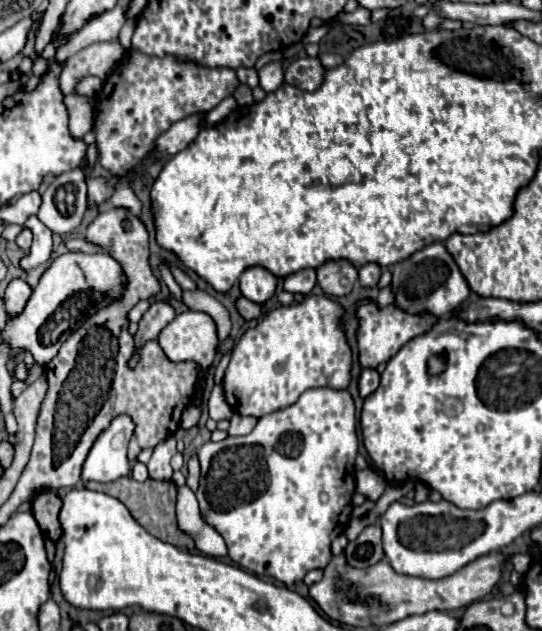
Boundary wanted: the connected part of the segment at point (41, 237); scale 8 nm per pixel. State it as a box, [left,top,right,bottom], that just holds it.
[18,216,52,274]

